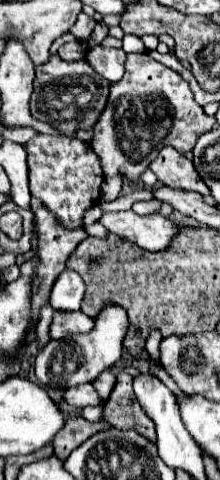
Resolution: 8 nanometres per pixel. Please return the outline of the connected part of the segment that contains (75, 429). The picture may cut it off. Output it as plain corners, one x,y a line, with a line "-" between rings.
71,418
63,426
63,430
53,438
55,454
65,460
77,446
81,446
91,434
109,428
105,422
87,422
85,418

